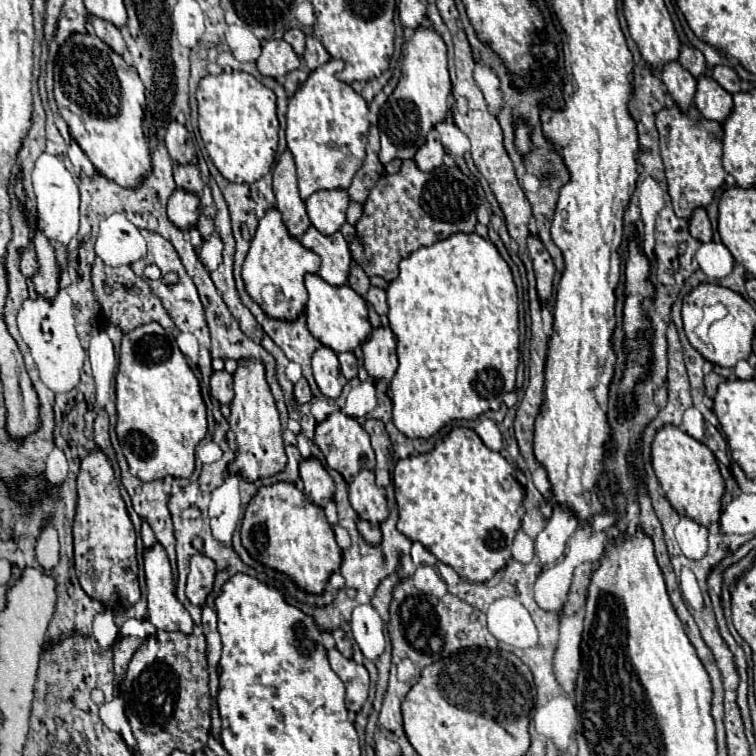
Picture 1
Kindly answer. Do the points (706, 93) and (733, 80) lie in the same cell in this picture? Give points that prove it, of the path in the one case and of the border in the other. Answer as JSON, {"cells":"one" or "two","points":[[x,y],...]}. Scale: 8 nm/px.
{"cells":"two","points":[[709,73],[711,78],[721,88],[724,88],[732,95]]}

